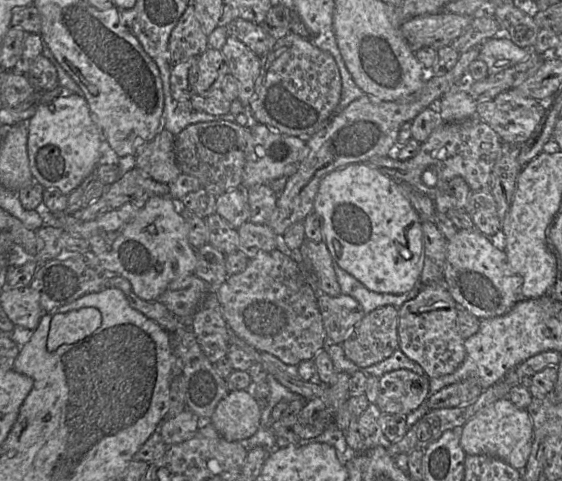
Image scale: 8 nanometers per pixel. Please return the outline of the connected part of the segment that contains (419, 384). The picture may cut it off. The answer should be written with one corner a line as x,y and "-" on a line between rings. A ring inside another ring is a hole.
399,369
379,378
376,405
382,413
407,416
430,396
428,377
408,369

